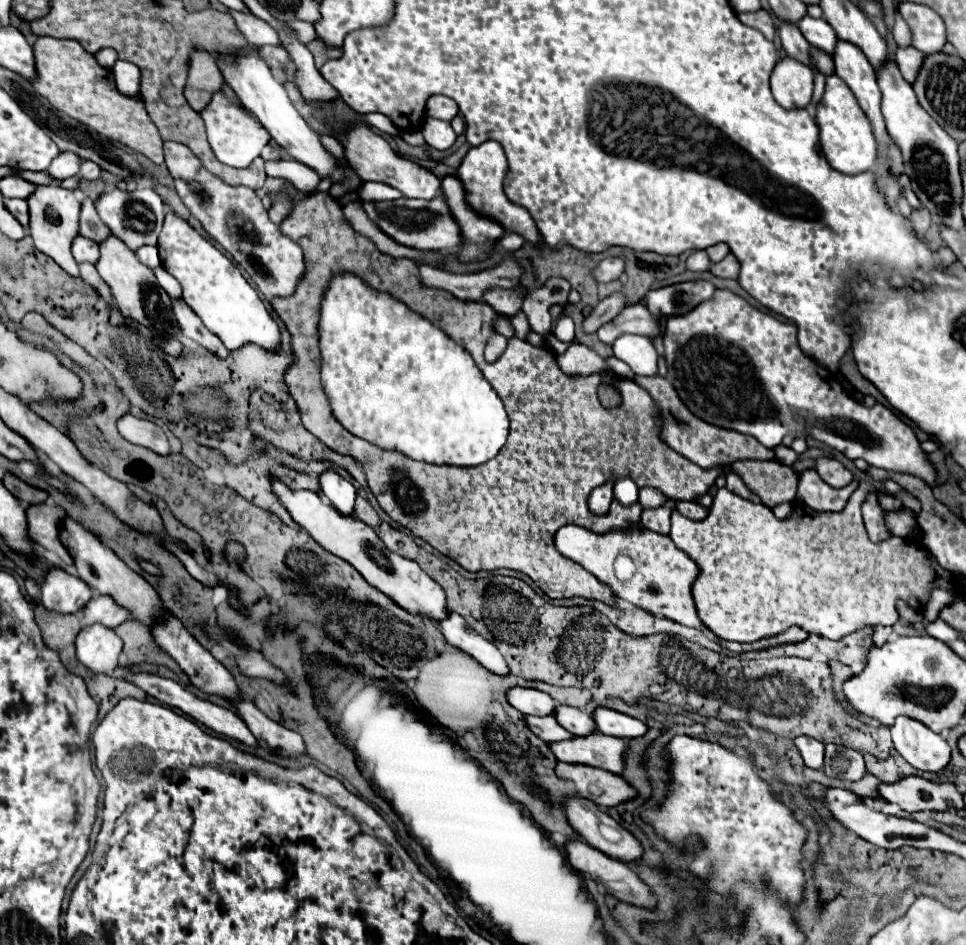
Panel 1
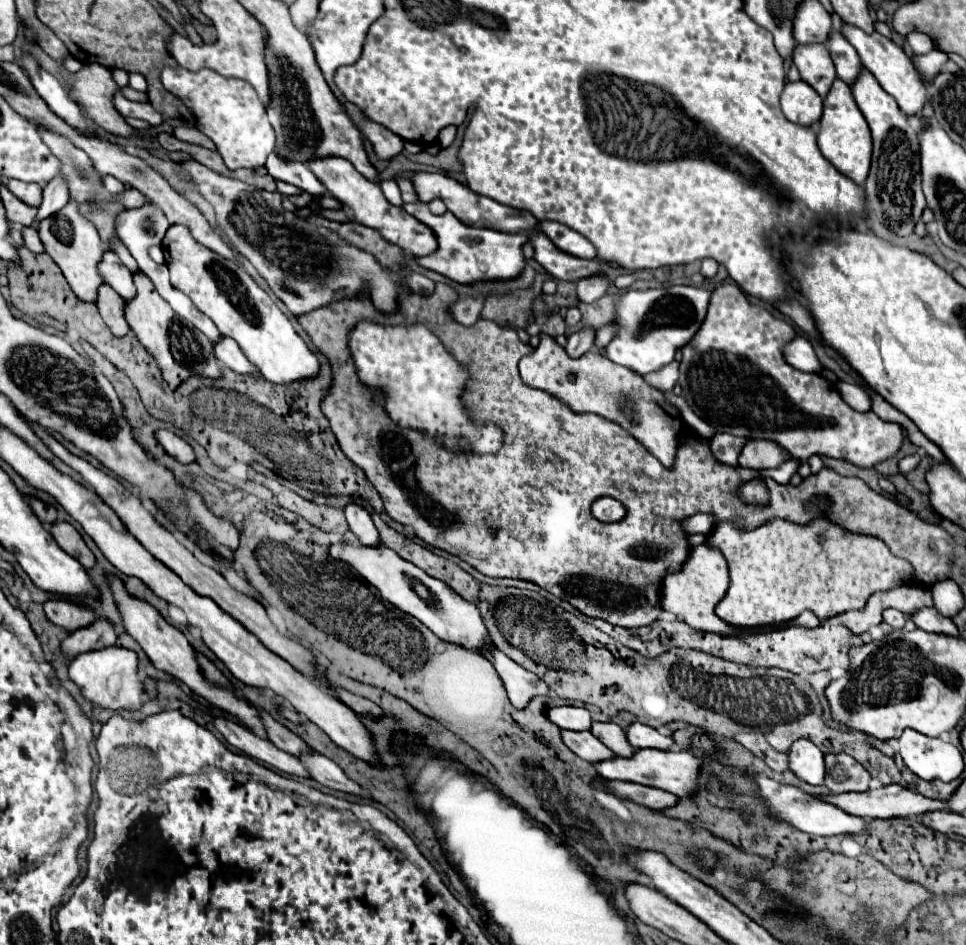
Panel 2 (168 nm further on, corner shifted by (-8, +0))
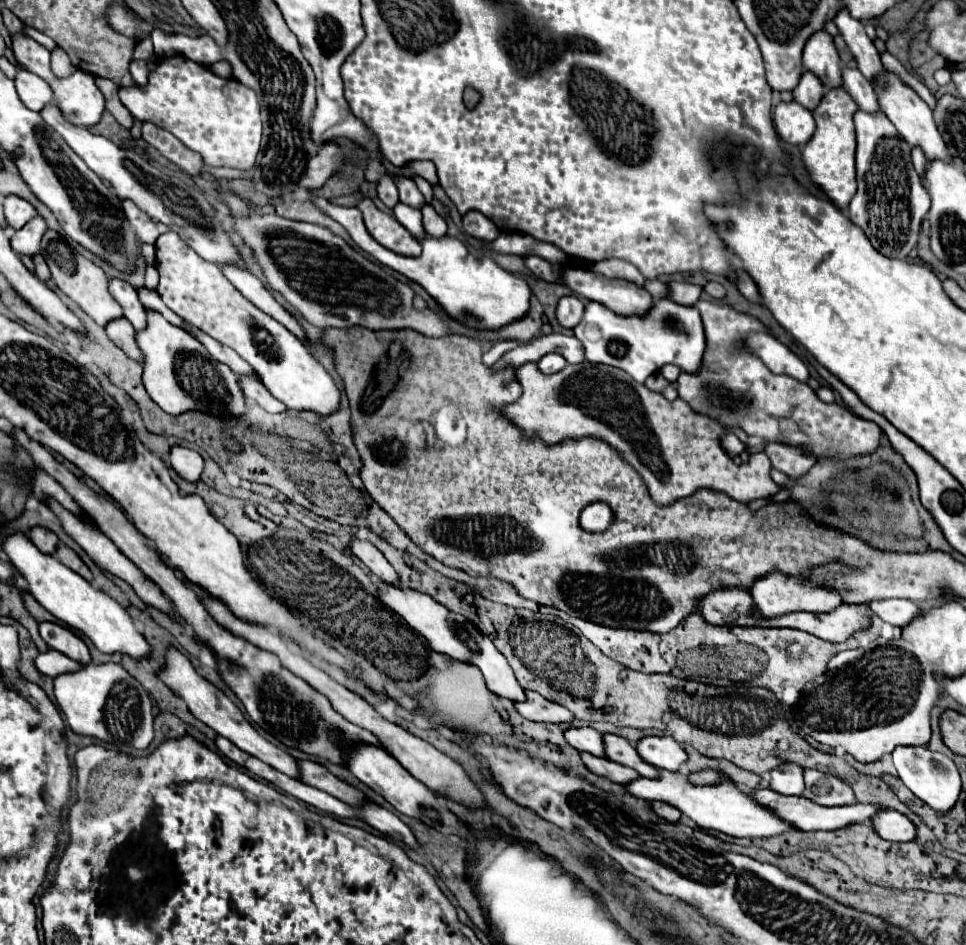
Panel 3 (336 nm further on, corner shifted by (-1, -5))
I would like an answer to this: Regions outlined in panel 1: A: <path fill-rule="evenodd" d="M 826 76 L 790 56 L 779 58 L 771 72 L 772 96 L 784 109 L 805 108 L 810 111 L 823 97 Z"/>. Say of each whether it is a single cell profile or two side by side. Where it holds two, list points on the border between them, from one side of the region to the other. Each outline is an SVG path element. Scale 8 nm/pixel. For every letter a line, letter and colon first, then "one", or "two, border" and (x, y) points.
A: two, border (815, 72), (813, 88), (809, 103)

